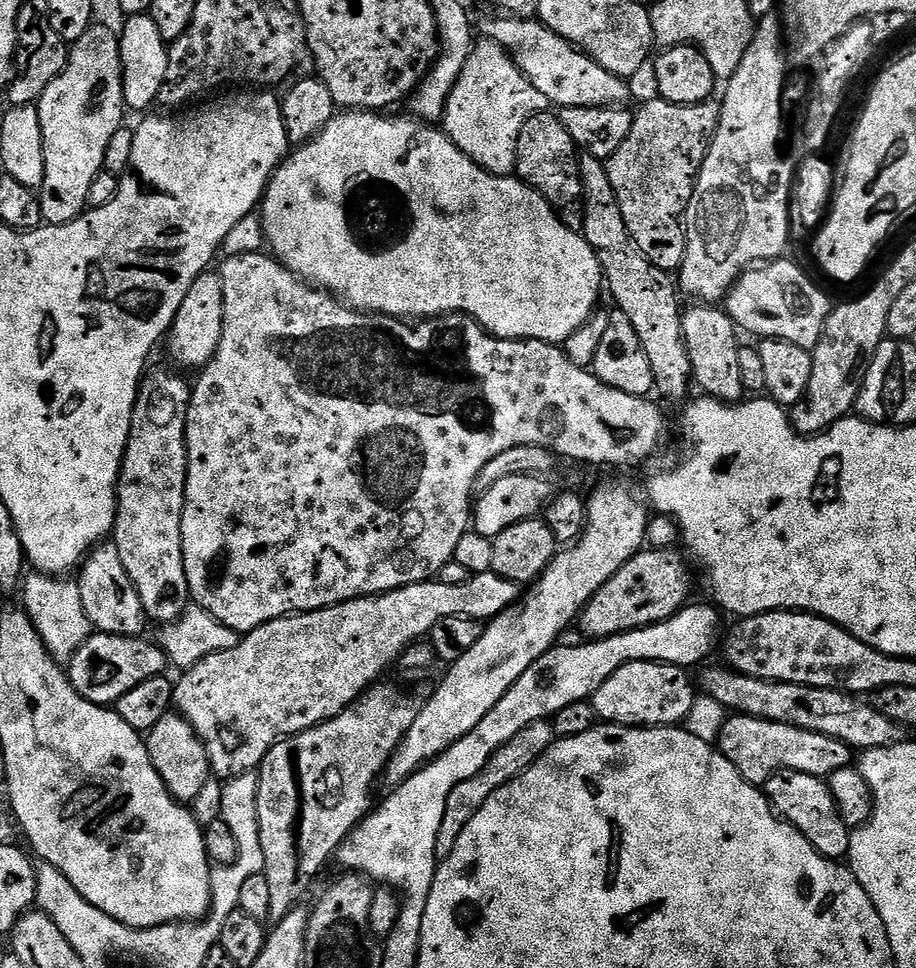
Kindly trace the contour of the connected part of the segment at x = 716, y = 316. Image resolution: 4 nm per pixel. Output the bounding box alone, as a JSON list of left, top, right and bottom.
[682,302,746,404]

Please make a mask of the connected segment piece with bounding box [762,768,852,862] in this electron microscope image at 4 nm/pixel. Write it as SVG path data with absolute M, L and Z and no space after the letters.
M781 768L762 785L762 791L776 809L777 816L787 824L793 824L804 835L806 842L818 850L818 854L837 862L847 857L852 834L846 822L842 822L842 814L838 812L834 794L830 794L827 779Z

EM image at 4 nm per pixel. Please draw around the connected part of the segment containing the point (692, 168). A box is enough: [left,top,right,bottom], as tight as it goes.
[607,98,720,274]

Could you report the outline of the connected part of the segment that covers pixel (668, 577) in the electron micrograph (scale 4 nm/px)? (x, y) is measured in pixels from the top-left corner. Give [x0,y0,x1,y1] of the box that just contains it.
[578,548,693,640]

